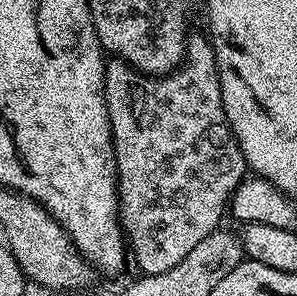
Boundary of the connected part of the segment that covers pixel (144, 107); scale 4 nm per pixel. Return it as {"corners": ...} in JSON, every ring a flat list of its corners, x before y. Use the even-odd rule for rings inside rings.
{"corners":[[190,35,186,41,186,50,183,63,172,74,161,75,161,82,147,82,141,86,139,80,133,84,129,84,129,80,133,80,136,69,129,67,124,61,113,60,105,65,105,101,107,102,107,110,109,111,109,125,111,126,111,134,113,135,113,153,115,154,115,162,117,163,117,219,121,221,121,231,125,234,125,242,128,251,131,253,131,260,141,267,140,271,146,276,154,276,155,274,163,274,163,270,171,270,175,266,179,266,179,262,183,262,183,258,187,258,187,254,191,254,191,250,195,250,198,242,203,242,203,238,207,238,207,234,218,231,221,215,226,215,227,205,232,197,233,191,238,188,242,180,247,176,247,165,245,155,239,146,239,142,233,137,233,131,229,125,227,114,223,110,223,94,219,86,219,74,217,73,217,59,215,58,215,50,213,49,213,41,208,35,202,36],[125,92,135,92,137,98,117,98,115,94]]}

